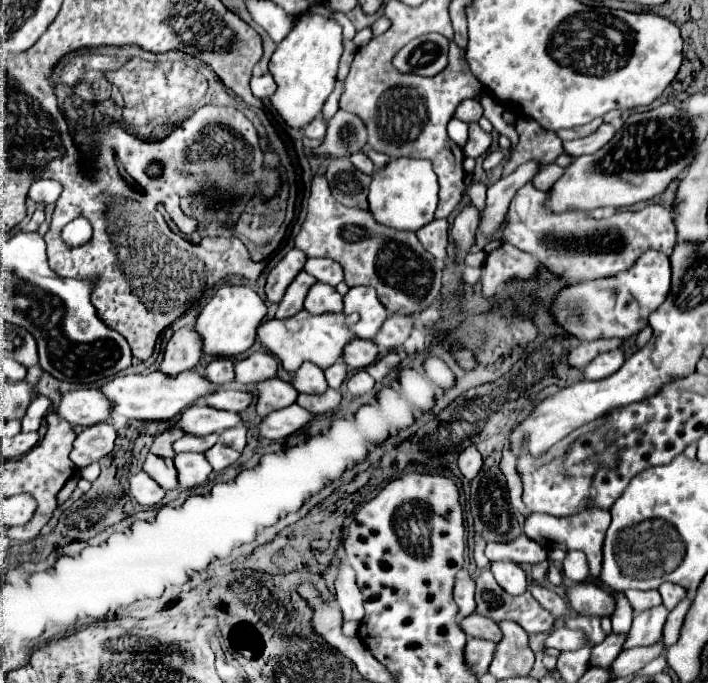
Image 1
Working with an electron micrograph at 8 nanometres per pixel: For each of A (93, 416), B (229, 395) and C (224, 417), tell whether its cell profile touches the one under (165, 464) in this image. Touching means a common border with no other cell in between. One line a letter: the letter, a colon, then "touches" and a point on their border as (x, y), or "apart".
A: apart
B: apart
C: apart

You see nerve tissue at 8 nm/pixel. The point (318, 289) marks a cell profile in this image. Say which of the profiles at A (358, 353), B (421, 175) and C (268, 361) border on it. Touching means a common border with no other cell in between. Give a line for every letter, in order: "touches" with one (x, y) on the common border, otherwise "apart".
A: apart
B: apart
C: apart

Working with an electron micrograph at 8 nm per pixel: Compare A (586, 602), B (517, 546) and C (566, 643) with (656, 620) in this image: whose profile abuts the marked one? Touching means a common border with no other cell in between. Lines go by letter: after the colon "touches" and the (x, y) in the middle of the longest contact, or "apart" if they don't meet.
A: apart
B: apart
C: apart

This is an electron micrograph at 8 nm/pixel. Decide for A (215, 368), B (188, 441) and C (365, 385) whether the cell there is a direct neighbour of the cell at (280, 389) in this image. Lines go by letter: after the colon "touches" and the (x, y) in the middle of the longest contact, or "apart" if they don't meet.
A: apart
B: apart
C: apart

